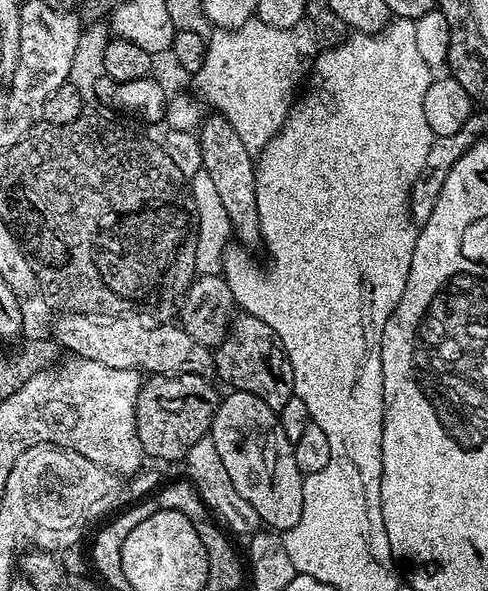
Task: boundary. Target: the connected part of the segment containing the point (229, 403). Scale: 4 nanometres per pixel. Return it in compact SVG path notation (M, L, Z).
M229 392L229 397L219 402L216 414L212 420L210 436L214 439L214 447L222 458L222 467L230 474L238 495L258 511L261 522L269 530L283 531L294 527L302 515L302 491L304 490L304 477L298 471L298 463L294 463L292 441L286 439L286 431L282 431L282 423L277 410L266 407L258 395L249 393Z

